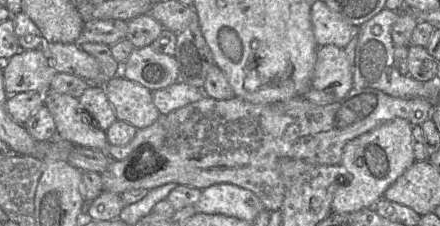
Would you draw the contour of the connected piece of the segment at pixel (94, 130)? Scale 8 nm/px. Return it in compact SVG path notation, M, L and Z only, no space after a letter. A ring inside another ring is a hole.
M47 89L44 104L56 124L56 135L78 146L107 152L110 144L106 131L94 126L97 120L92 115L87 114L88 118L83 118L78 98Z

